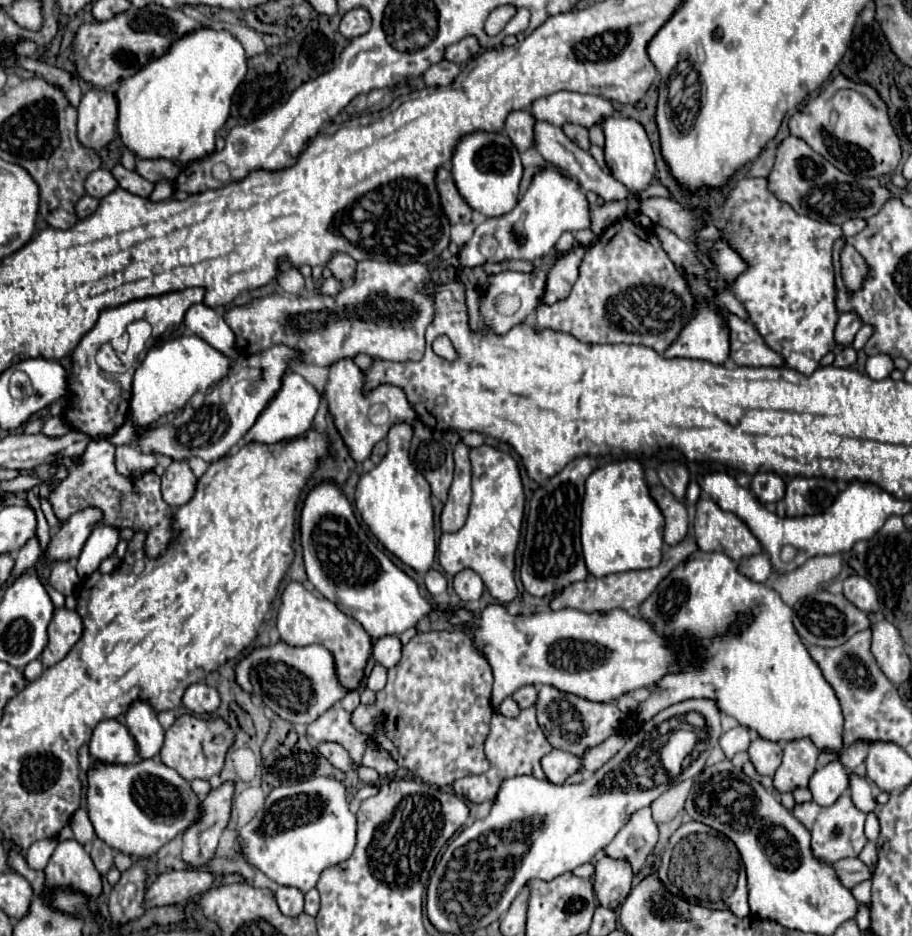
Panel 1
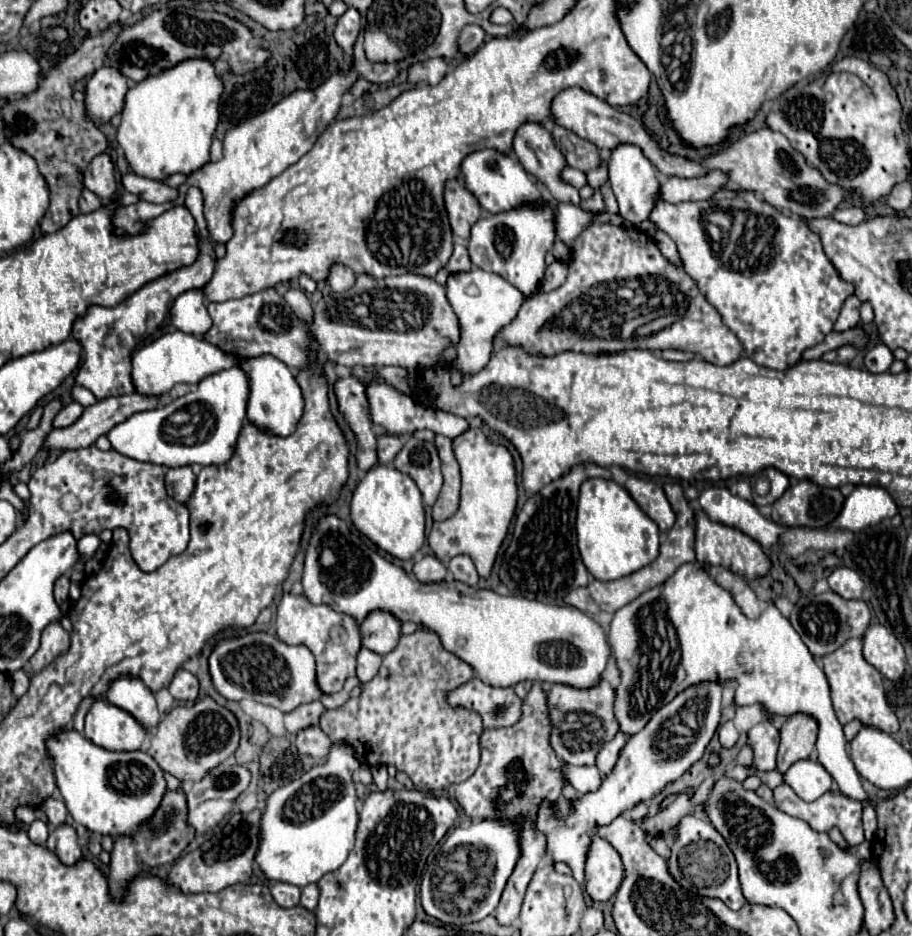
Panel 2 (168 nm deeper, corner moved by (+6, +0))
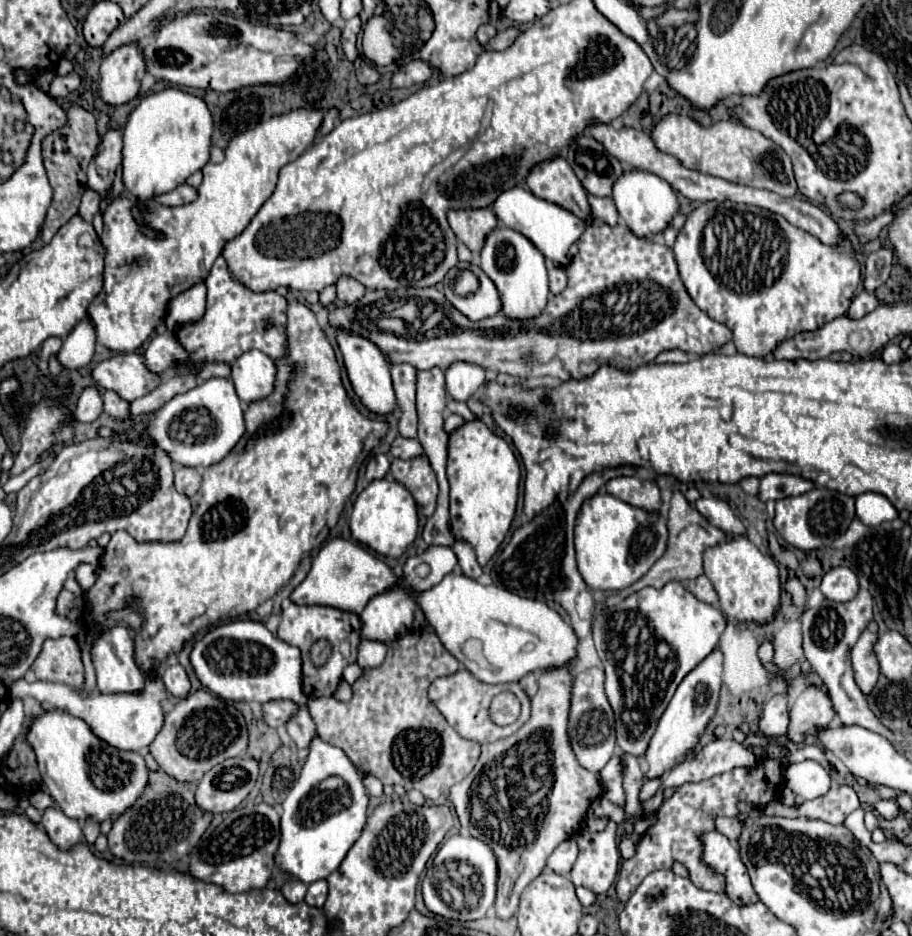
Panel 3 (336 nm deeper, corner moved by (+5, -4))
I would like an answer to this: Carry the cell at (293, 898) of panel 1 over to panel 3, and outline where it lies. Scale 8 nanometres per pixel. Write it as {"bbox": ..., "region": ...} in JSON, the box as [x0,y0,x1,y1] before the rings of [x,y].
{"bbox":[282,879,306,903],"region":[[[290,879],[288,883],[284,883],[282,887],[282,895],[290,901],[290,903],[300,903],[306,895],[306,883],[298,881],[298,879]]]}

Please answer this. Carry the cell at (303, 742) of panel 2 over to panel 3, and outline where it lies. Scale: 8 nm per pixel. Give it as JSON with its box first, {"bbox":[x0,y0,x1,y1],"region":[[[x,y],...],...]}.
{"bbox":[286,705,316,749],"region":[[[304,705],[298,707],[298,713],[294,713],[294,717],[290,717],[290,721],[286,721],[286,729],[288,729],[288,735],[292,737],[292,741],[298,745],[298,749],[306,749],[308,743],[312,741],[312,737],[316,735],[314,721]]]}

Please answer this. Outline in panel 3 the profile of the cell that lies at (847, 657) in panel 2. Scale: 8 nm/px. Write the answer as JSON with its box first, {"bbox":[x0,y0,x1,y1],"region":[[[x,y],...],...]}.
{"bbox":[852,619,878,693],"region":[[[872,619],[870,625],[860,635],[858,643],[852,649],[852,665],[854,665],[854,679],[862,693],[870,693],[878,681],[878,661],[874,655],[874,641],[878,639],[878,625]]]}

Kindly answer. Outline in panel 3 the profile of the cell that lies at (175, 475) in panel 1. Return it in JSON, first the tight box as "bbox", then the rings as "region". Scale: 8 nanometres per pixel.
{"bbox":[174,467,202,497],"region":[[[176,467],[174,483],[176,483],[176,489],[180,493],[192,497],[198,491],[198,487],[200,487],[202,477],[200,477],[200,473],[194,467]]]}

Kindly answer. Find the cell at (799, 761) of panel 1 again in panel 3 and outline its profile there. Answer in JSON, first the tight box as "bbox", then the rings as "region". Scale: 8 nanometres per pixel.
{"bbox":[788,685,834,743],"region":[[[808,685],[806,691],[796,699],[790,709],[790,727],[788,737],[794,743],[800,743],[804,735],[812,733],[816,727],[830,725],[834,721],[834,705],[824,687]]]}

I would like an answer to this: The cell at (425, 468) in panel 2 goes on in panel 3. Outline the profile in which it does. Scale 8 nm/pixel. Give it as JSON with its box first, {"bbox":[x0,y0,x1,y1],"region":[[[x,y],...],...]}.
{"bbox":[392,457,438,517],"region":[[[416,457],[416,459],[392,459],[392,477],[402,483],[406,489],[410,489],[418,513],[424,517],[430,517],[436,507],[436,497],[438,497],[438,483],[436,483],[436,473],[432,471],[430,463],[426,457]]]}

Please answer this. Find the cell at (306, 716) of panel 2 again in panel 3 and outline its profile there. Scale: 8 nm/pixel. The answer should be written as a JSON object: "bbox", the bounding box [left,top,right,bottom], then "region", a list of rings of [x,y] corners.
{"bbox":[262,701,296,727],"region":[[[268,701],[262,705],[262,713],[264,713],[264,721],[270,727],[278,727],[284,725],[288,721],[288,717],[296,711],[296,703],[294,701]]]}

